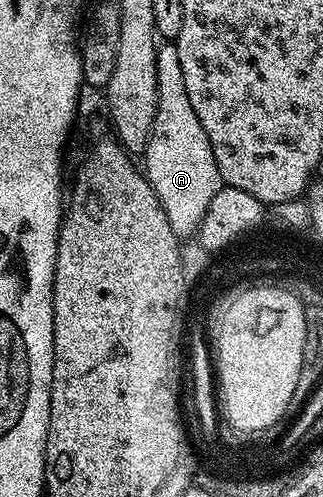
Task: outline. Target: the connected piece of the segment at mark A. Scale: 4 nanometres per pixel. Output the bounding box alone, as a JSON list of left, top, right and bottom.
[143,43,223,239]

